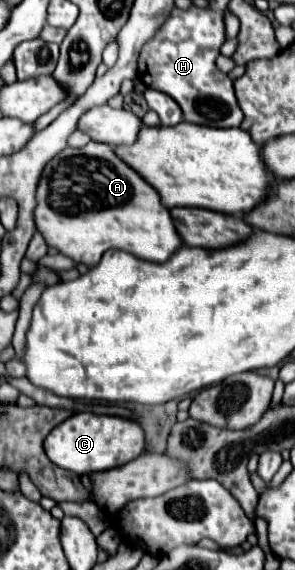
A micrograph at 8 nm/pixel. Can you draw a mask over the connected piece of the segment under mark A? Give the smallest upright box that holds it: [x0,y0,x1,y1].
[33,141,181,267]

